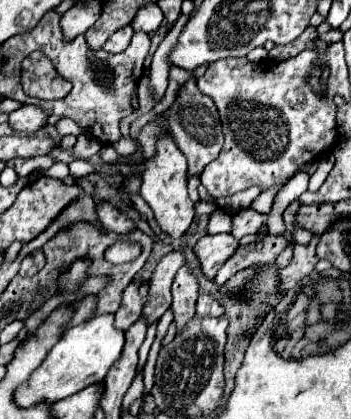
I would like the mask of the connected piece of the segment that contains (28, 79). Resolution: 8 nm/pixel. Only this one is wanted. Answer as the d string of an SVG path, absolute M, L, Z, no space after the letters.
M33 52L23 60L23 74L21 74L21 84L25 94L53 100L61 98L71 90L69 82L63 82L49 58L43 52Z

